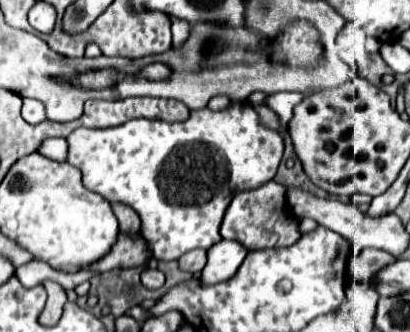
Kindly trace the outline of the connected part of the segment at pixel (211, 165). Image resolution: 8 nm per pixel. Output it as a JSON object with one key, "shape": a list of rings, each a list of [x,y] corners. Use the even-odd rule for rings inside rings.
{"shape":[[[238,100],[222,112],[212,112],[210,108],[194,110],[186,122],[168,124],[164,120],[138,118],[104,130],[76,128],[66,142],[68,162],[82,170],[84,186],[88,190],[102,194],[108,202],[124,202],[138,212],[142,236],[148,240],[150,250],[158,260],[178,260],[194,248],[208,250],[212,244],[220,242],[222,236],[218,228],[234,194],[270,182],[284,154],[282,136],[260,126],[258,114],[248,100]]]}

